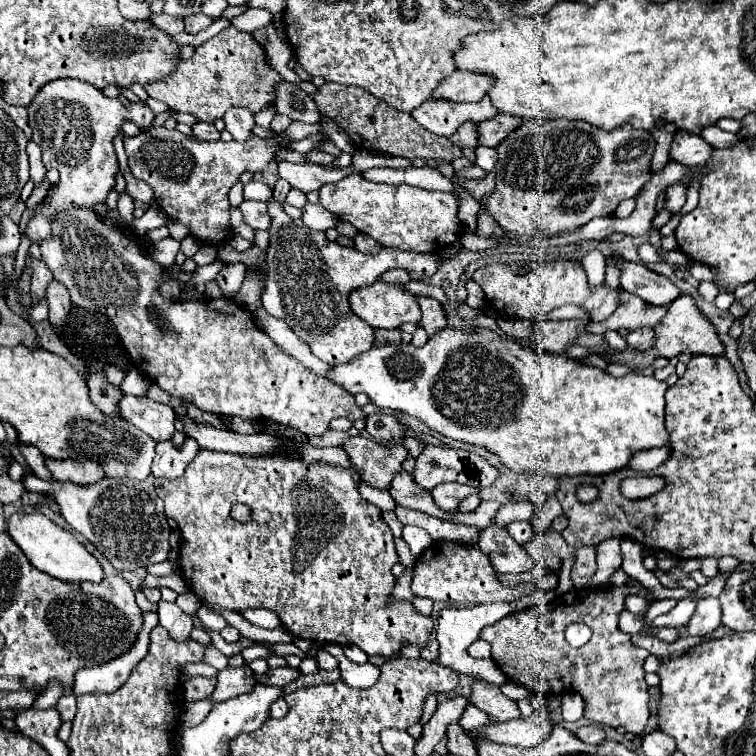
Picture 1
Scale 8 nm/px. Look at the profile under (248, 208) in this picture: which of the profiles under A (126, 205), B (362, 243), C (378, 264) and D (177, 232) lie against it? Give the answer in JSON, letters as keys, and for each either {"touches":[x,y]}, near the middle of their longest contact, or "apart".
{"A":"apart","B":"apart","C":{"touches":[270,216]},"D":"apart"}

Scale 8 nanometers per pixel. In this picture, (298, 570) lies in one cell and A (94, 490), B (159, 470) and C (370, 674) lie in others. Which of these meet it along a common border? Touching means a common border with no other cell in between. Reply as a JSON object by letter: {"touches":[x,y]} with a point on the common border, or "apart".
{"A":{"touches":[159,498]},"B":{"touches":[182,474]},"C":{"touches":[334,643]}}

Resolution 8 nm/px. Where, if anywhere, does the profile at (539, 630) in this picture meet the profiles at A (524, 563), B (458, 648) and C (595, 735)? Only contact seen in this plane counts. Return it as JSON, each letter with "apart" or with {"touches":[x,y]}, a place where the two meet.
{"A":"apart","B":{"touches":[514,612]},"C":{"touches":[595,723]}}

